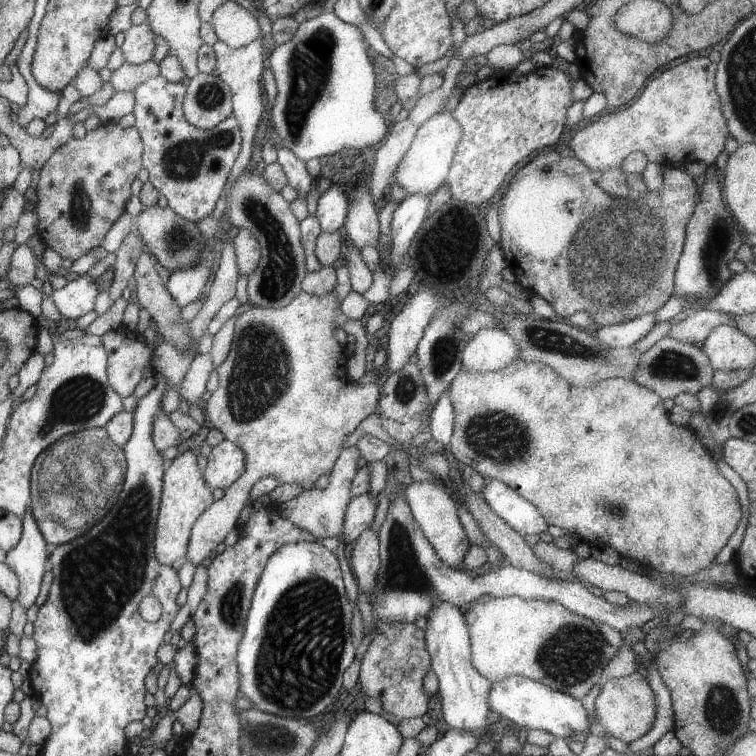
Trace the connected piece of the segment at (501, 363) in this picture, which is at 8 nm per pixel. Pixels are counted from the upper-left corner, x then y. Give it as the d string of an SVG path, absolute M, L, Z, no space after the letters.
M500 327L481 328L465 340L460 369L495 372L518 359L517 344Z

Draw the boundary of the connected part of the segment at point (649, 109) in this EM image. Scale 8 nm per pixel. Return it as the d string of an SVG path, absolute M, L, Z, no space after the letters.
M699 56L661 72L657 78L647 82L639 98L633 104L631 102L627 108L622 108L619 112L603 114L595 122L591 121L585 128L577 130L568 144L569 149L575 155L574 158L583 162L594 175L607 168L619 169L621 160L634 151L641 152L648 162L658 164L660 167L686 166L694 161L702 162L706 167L714 165L717 155L724 150L728 136L719 96L715 92L715 68L716 64L711 62L707 56Z

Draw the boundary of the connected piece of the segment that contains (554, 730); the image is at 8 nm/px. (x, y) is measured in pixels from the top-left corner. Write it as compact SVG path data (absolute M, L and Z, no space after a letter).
M518 675L505 676L503 680L493 681L491 690L487 692L487 704L491 712L509 720L512 726L549 732L565 741L568 736L583 732L590 726L587 712L579 699Z

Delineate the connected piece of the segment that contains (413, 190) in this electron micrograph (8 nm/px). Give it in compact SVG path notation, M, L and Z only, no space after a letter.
M450 110L433 114L417 128L407 152L395 166L392 182L395 182L401 190L405 190L407 195L432 195L439 186L445 185L449 164L455 154L459 138L461 138L461 126L453 119Z

